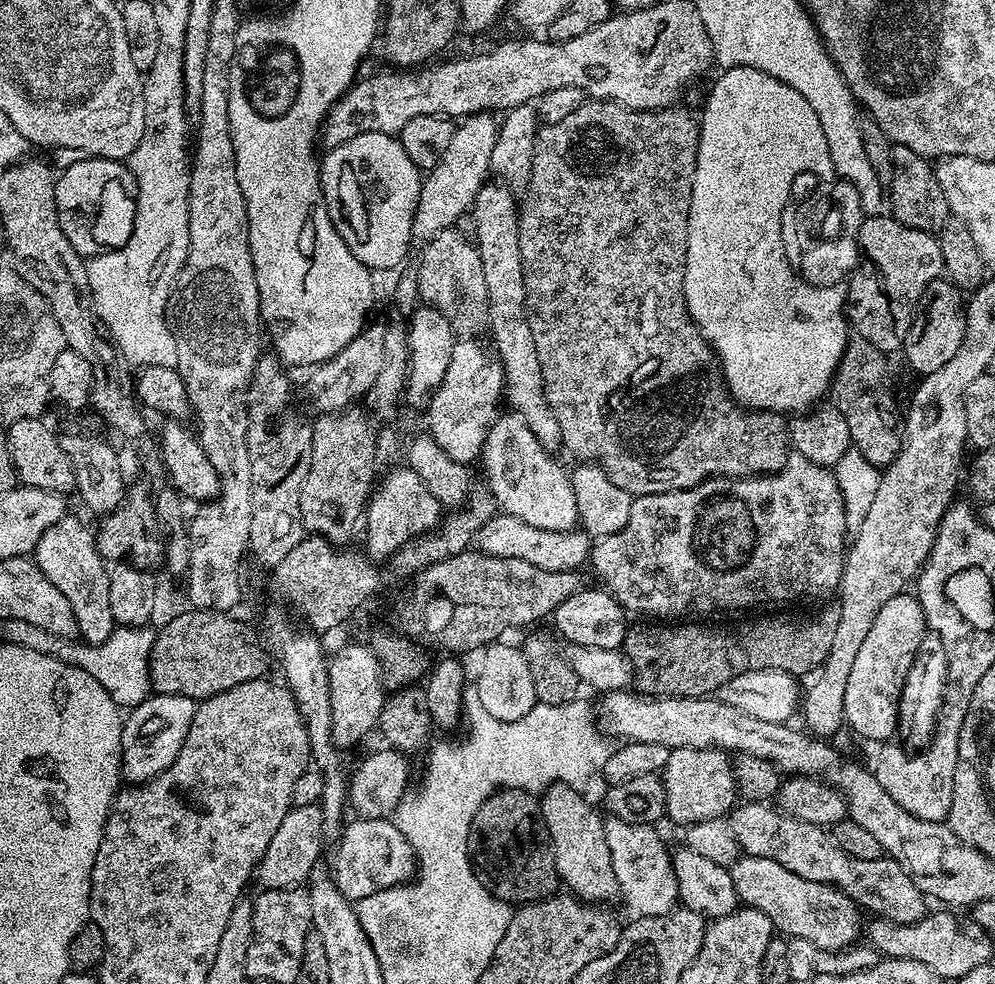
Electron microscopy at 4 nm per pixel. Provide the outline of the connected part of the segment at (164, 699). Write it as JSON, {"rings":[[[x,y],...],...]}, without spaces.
{"rings":[[[149,695],[127,713],[122,730],[122,758],[120,770],[129,785],[145,784],[166,770],[178,758],[182,742],[190,730],[190,722],[196,713],[197,701],[185,696]]]}

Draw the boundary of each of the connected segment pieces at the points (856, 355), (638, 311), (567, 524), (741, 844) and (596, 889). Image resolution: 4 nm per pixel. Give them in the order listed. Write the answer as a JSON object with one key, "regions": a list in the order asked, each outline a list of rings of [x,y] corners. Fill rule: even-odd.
{"regions":[[[[849,335],[840,365],[832,375],[830,389],[830,403],[838,410],[838,414],[842,414],[842,418],[846,418],[846,426],[850,426],[852,448],[860,451],[866,461],[879,470],[894,462],[904,441],[900,425],[902,412],[896,409],[888,360],[889,357],[877,346],[872,346],[858,335]]],[[[585,99],[574,114],[569,114],[567,118],[562,118],[562,122],[545,124],[537,131],[534,142],[534,162],[532,163],[532,173],[528,187],[522,193],[522,199],[518,204],[520,214],[520,229],[518,230],[518,246],[522,249],[522,278],[526,278],[526,310],[528,311],[528,321],[530,322],[530,334],[534,334],[534,347],[538,350],[538,366],[542,366],[542,378],[544,379],[544,389],[550,410],[554,418],[558,418],[558,430],[562,430],[560,439],[563,451],[568,451],[570,455],[577,456],[575,459],[580,462],[591,462],[606,470],[606,478],[614,482],[614,486],[622,486],[633,498],[645,496],[646,494],[662,494],[663,492],[673,492],[674,490],[686,490],[698,486],[704,480],[710,480],[717,476],[766,476],[770,472],[777,472],[786,463],[790,455],[790,441],[786,420],[778,412],[761,412],[759,410],[749,410],[736,403],[732,395],[728,393],[728,385],[724,383],[724,374],[720,366],[720,361],[716,359],[716,353],[712,351],[704,335],[696,329],[696,323],[692,321],[688,314],[688,307],[684,301],[684,267],[686,266],[686,250],[688,249],[688,215],[690,214],[690,202],[692,201],[692,183],[696,173],[696,155],[698,154],[698,142],[700,141],[700,125],[695,115],[683,112],[680,106],[670,108],[660,108],[657,112],[639,112],[633,108],[624,108],[620,104],[615,104],[613,100]]],[[[515,414],[497,415],[496,421],[488,429],[488,436],[484,439],[482,451],[482,465],[484,464],[484,476],[488,479],[486,485],[495,507],[505,516],[522,518],[530,526],[538,526],[540,530],[554,530],[555,532],[570,532],[577,527],[576,503],[574,502],[574,490],[569,473],[551,453],[545,451],[534,434],[526,426],[526,422]]],[[[740,802],[733,807],[730,815],[727,817],[728,829],[732,832],[733,838],[737,842],[739,851],[745,856],[757,856],[758,858],[770,858],[774,862],[778,862],[778,866],[786,866],[786,870],[790,870],[794,874],[798,874],[798,878],[810,878],[810,882],[822,882],[823,884],[833,884],[834,887],[840,888],[845,894],[850,897],[850,899],[856,901],[857,905],[861,909],[867,910],[869,908],[872,914],[877,917],[883,918],[885,920],[890,920],[894,924],[913,924],[918,922],[923,916],[926,915],[926,907],[924,908],[924,903],[926,903],[926,897],[923,892],[918,890],[918,886],[914,886],[914,882],[908,876],[906,872],[902,870],[902,866],[898,866],[896,861],[891,858],[881,858],[879,860],[867,860],[866,858],[854,858],[850,854],[846,854],[846,850],[839,848],[836,843],[832,841],[831,835],[821,825],[811,824],[810,822],[802,822],[798,818],[793,816],[787,816],[786,813],[777,810],[775,807],[769,806],[764,802]]],[[[550,784],[539,797],[540,817],[550,838],[556,874],[576,899],[593,904],[612,902],[608,900],[615,901],[620,890],[606,844],[605,819],[580,792],[571,784]]]]}

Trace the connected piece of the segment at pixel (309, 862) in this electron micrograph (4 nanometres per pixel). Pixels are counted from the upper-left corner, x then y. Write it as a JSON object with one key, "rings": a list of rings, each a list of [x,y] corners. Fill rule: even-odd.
{"rings":[[[319,803],[289,808],[286,818],[282,818],[282,826],[274,830],[274,838],[270,838],[270,846],[266,846],[266,854],[262,854],[254,873],[255,879],[260,879],[259,887],[294,888],[303,885],[312,871],[317,869],[320,847],[323,844],[326,844],[326,839],[322,830],[322,810]]]}

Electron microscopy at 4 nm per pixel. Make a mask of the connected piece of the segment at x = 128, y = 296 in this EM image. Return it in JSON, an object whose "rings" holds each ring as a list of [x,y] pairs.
{"rings":[[[176,50],[176,58],[168,54],[166,60],[162,56],[155,56],[154,66],[150,74],[145,75],[142,80],[144,86],[144,109],[146,110],[146,122],[144,123],[144,133],[138,142],[138,146],[128,155],[126,161],[128,169],[132,171],[132,177],[136,179],[136,217],[130,238],[121,248],[113,248],[107,252],[100,253],[99,256],[91,257],[87,261],[88,277],[90,278],[90,290],[92,291],[92,306],[96,309],[97,317],[104,329],[112,335],[112,341],[120,348],[120,353],[124,355],[129,365],[136,366],[164,366],[173,367],[176,362],[176,347],[174,338],[168,329],[166,313],[168,310],[168,296],[176,283],[176,278],[180,274],[180,267],[186,262],[186,254],[190,246],[190,210],[188,209],[188,173],[190,171],[190,119],[187,110],[184,108],[184,86],[183,86],[183,54]]]}

